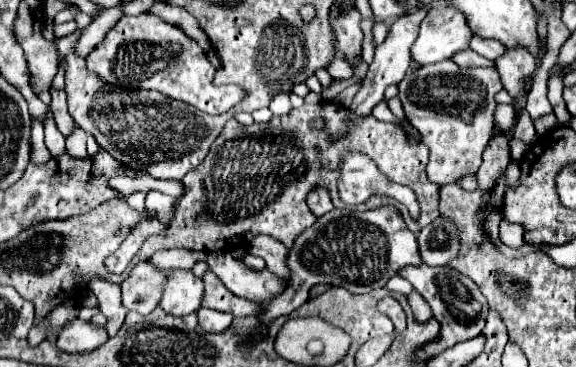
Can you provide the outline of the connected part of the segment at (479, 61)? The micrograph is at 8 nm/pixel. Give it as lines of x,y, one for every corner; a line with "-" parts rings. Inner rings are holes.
465,49
463,53
457,53
453,57
453,61
459,65
459,67
493,67
493,63
490,60
481,57
479,53
475,53
473,49

